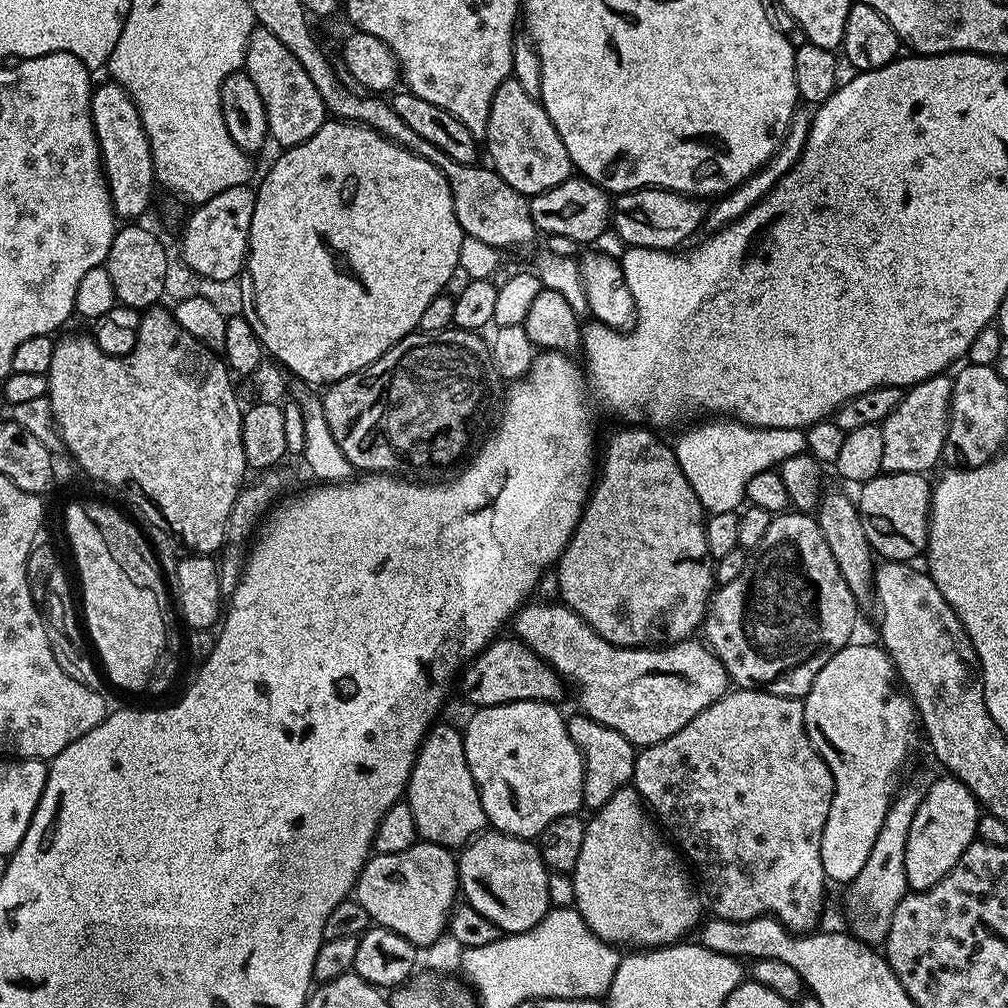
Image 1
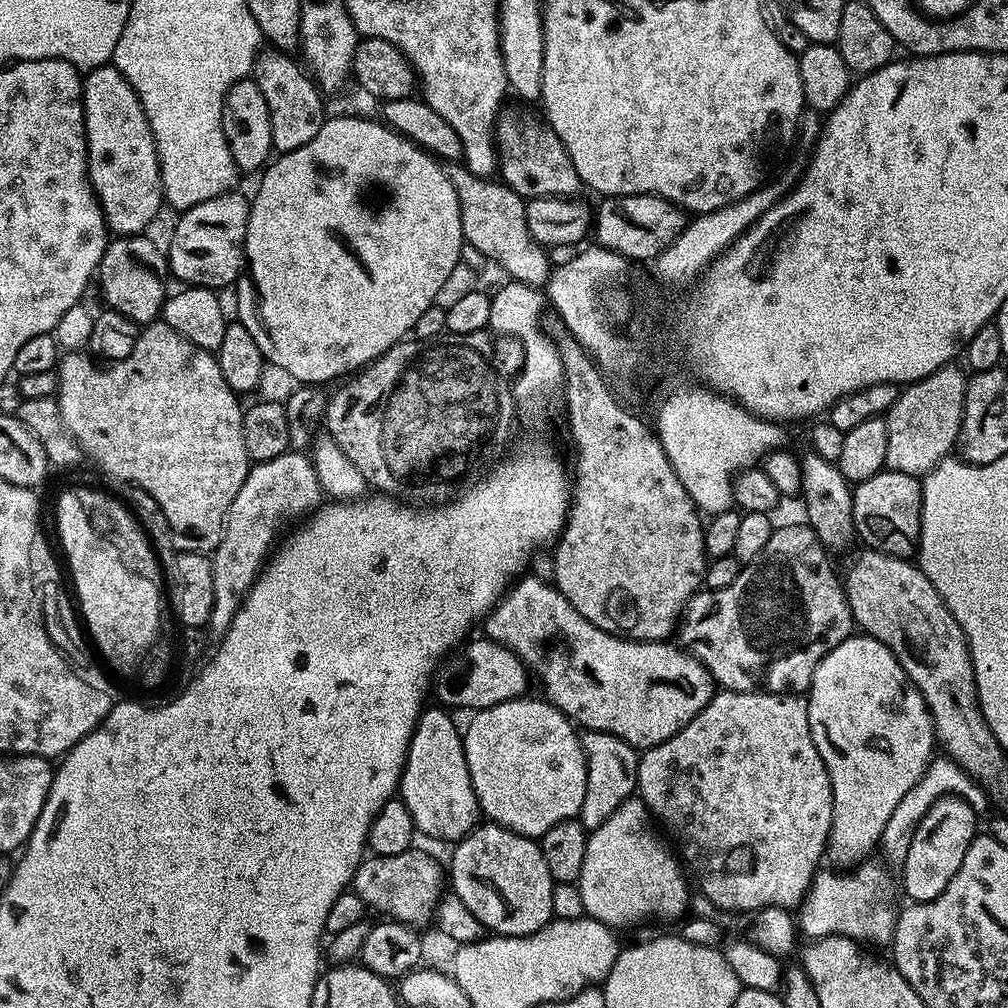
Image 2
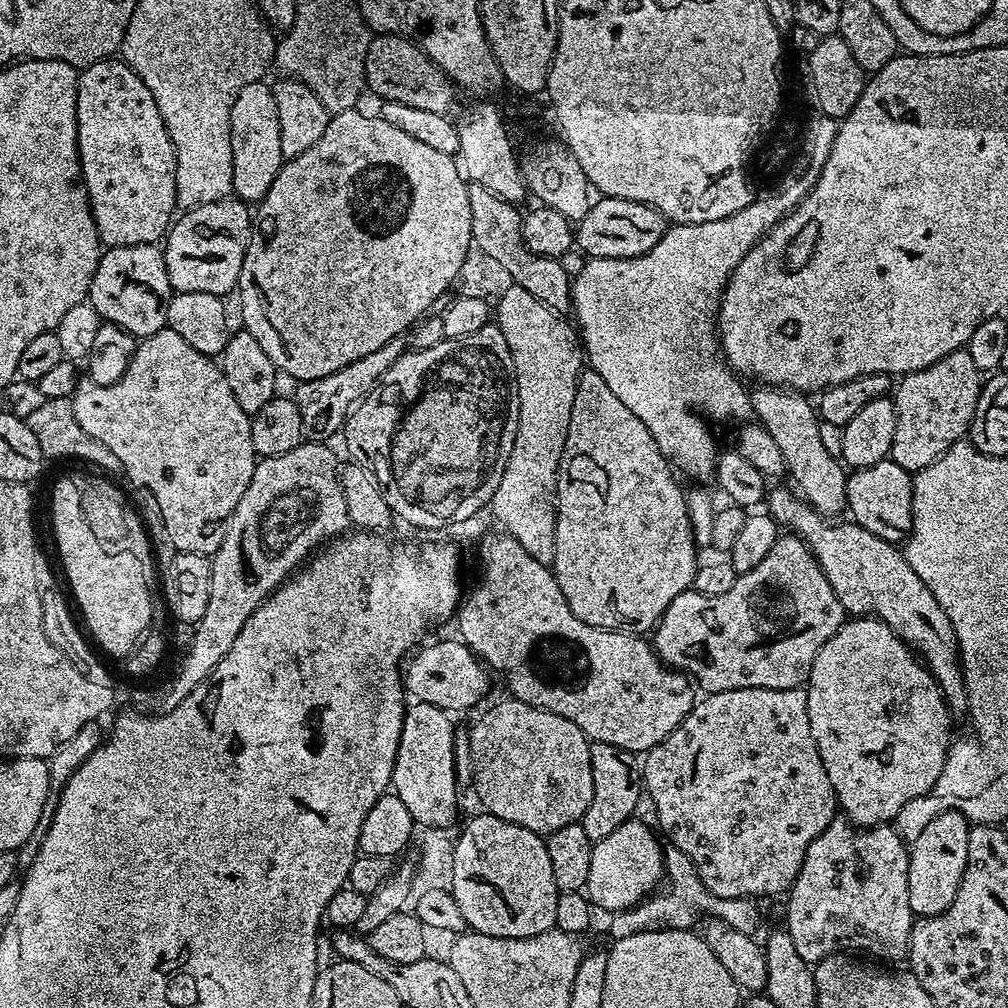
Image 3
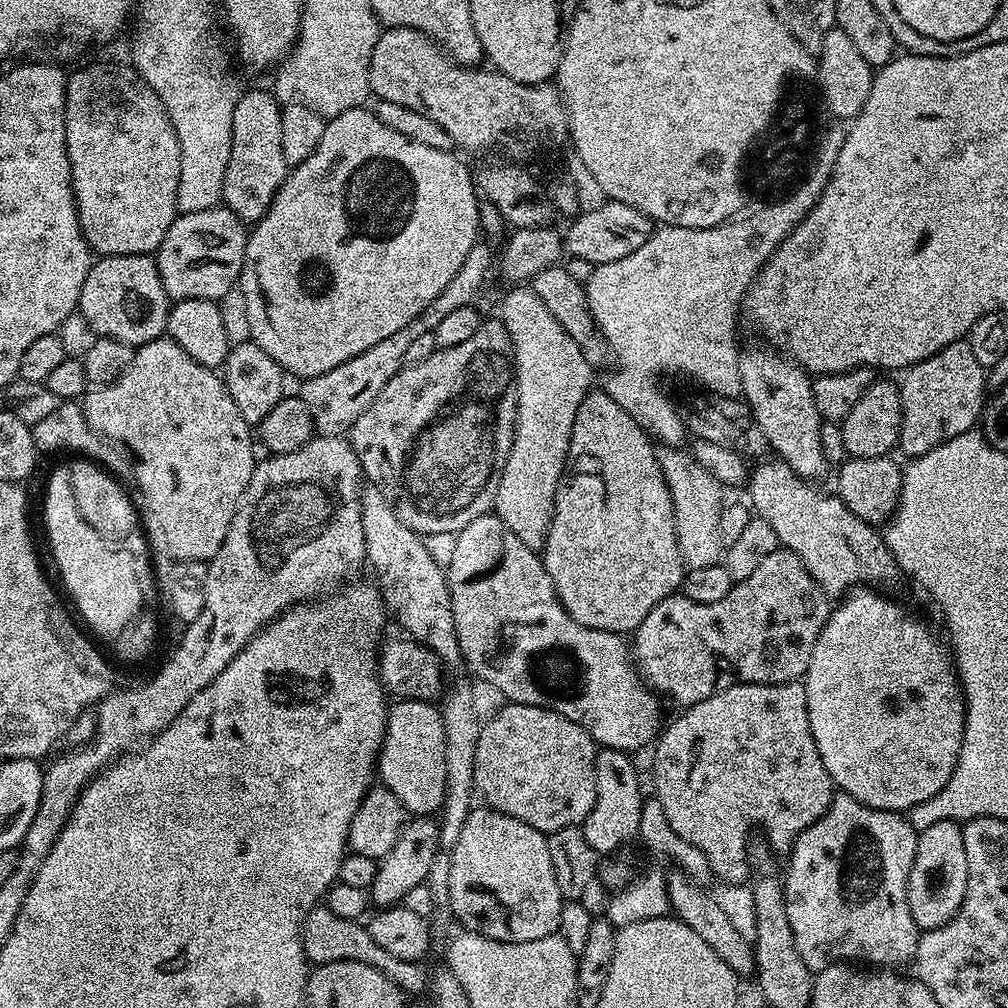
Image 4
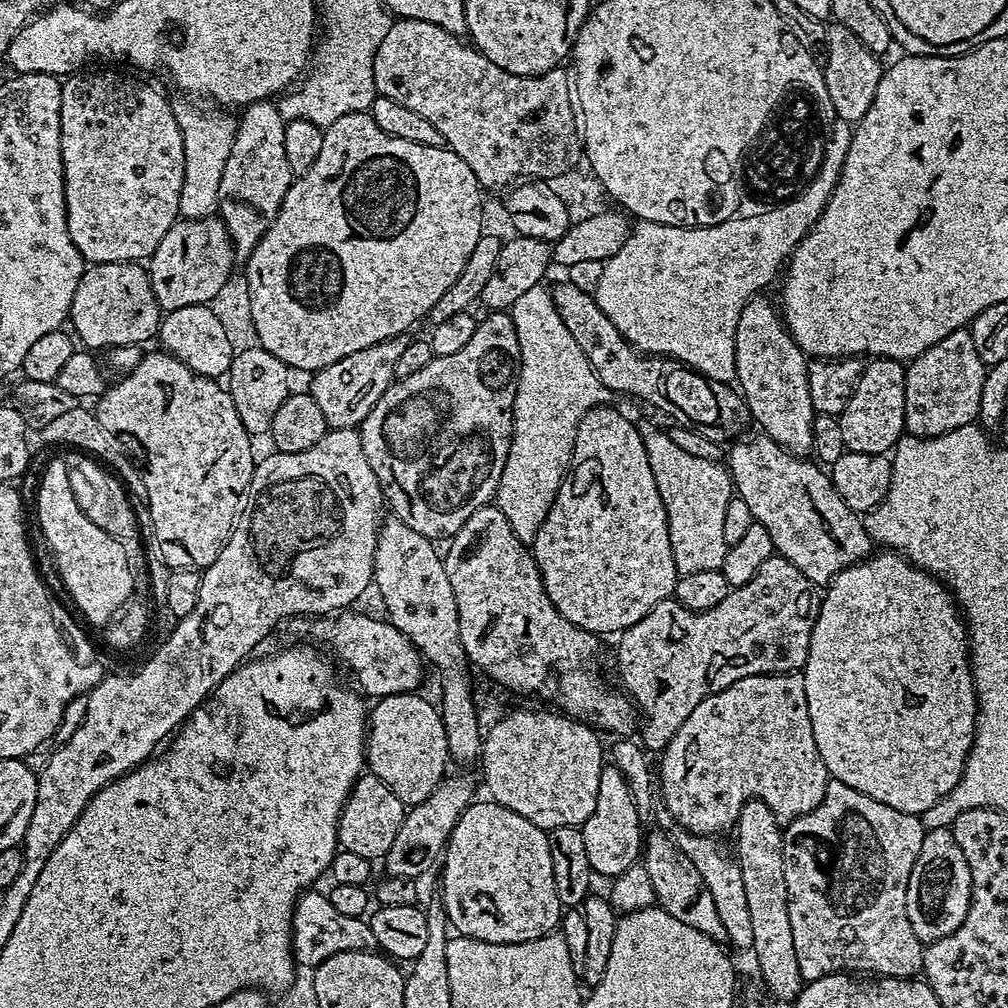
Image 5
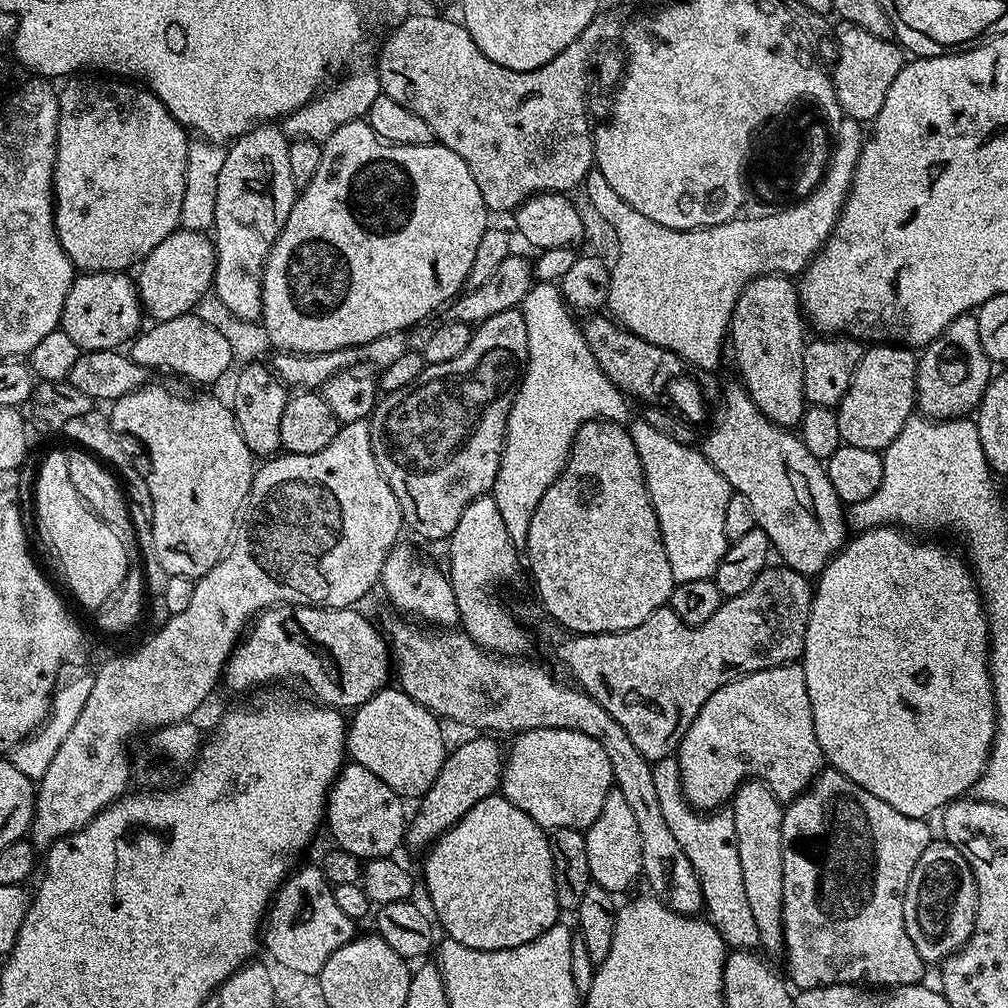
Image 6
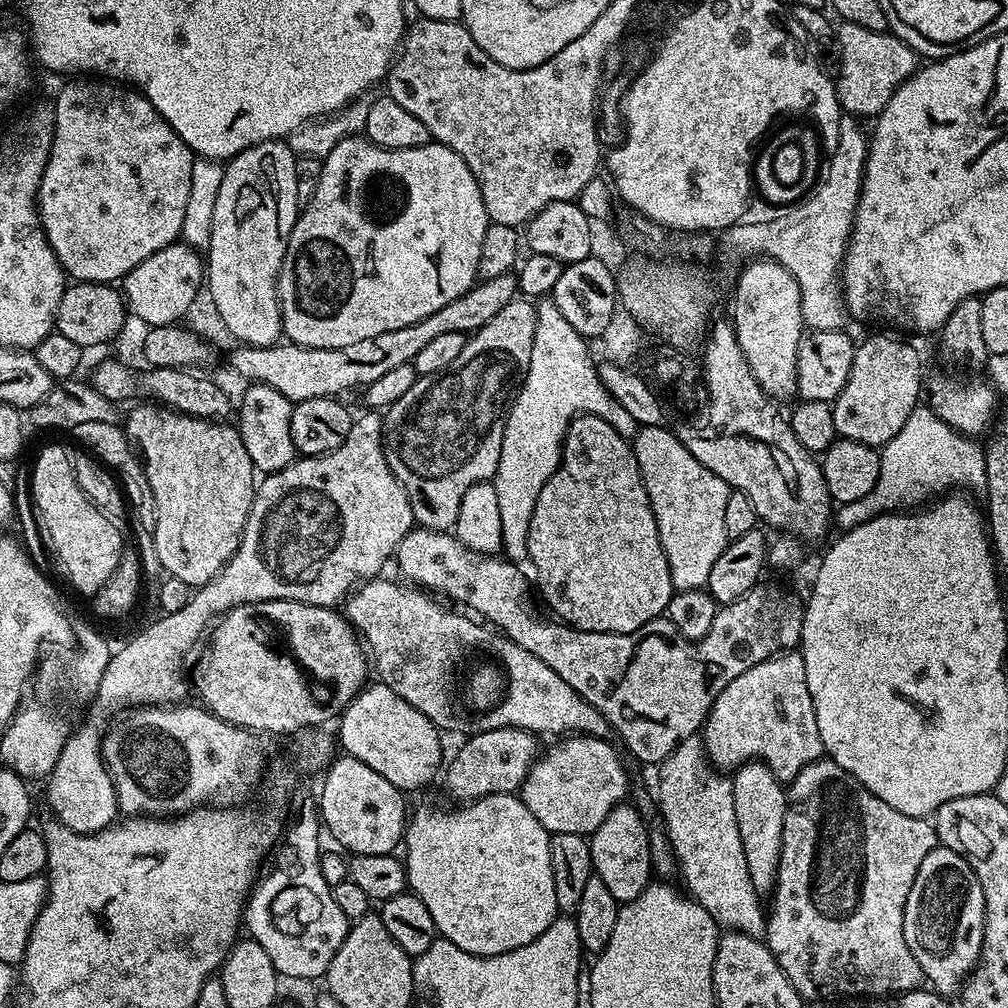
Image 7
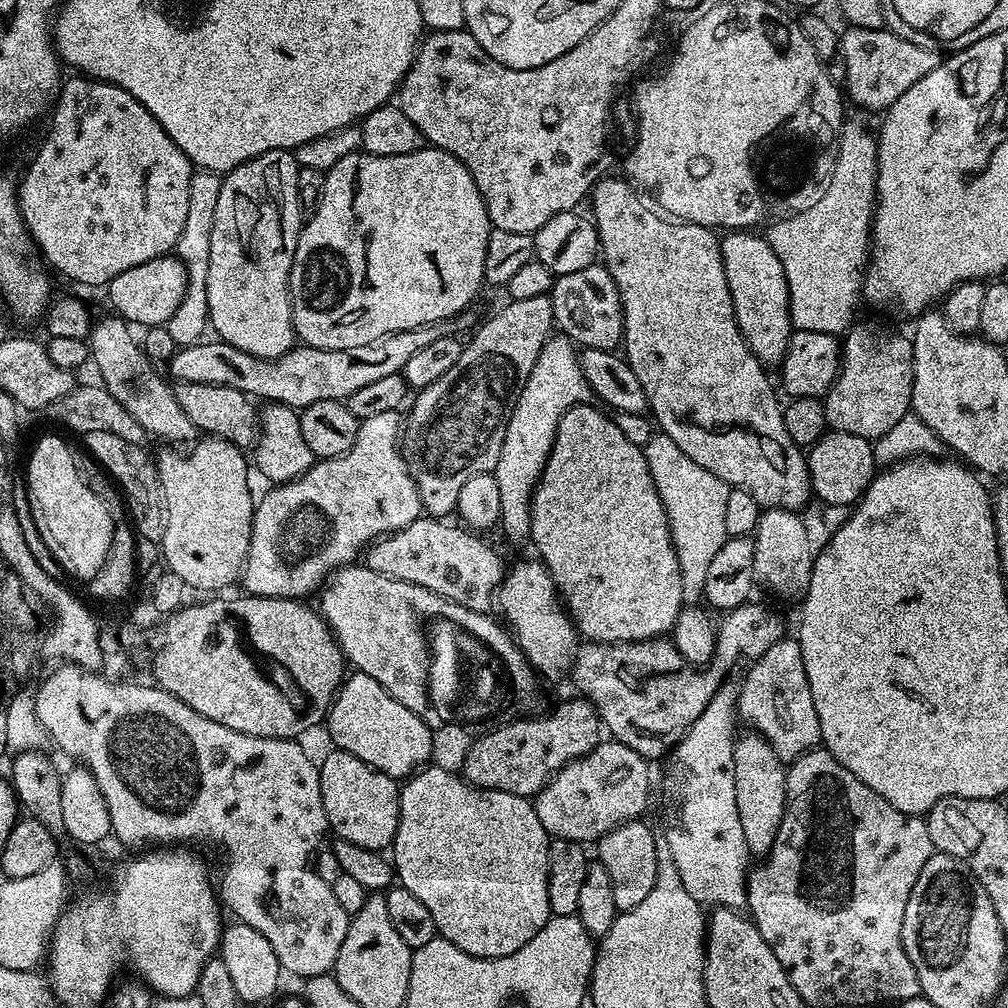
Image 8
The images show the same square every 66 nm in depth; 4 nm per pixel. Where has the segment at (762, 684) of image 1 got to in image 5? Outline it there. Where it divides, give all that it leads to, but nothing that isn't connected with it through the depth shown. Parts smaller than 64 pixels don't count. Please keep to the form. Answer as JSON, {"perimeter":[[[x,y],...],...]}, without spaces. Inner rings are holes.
{"perimeter":[[[774,554],[770,558],[766,558],[766,562],[762,562],[762,566],[758,569],[758,574],[754,574],[754,578],[750,578],[750,582],[746,582],[746,586],[738,586],[731,589],[731,592],[726,594],[726,598],[723,598],[722,602],[719,602],[713,609],[692,612],[675,598],[669,598],[658,602],[658,606],[654,606],[654,610],[650,610],[650,614],[646,614],[646,618],[634,622],[634,626],[630,626],[624,632],[619,633],[617,640],[620,641],[616,644],[616,672],[620,675],[621,684],[619,684],[619,687],[627,693],[642,717],[638,724],[638,736],[642,741],[643,747],[652,754],[663,752],[664,747],[670,742],[670,738],[674,738],[678,726],[682,726],[682,722],[686,722],[686,718],[690,718],[690,713],[694,710],[694,706],[698,706],[698,702],[702,702],[710,694],[726,690],[726,686],[730,686],[742,678],[783,676],[785,674],[799,673],[803,669],[804,663],[808,660],[810,638],[814,630],[814,622],[820,616],[821,599],[821,589],[814,582],[810,582],[810,578],[806,578],[806,574],[802,574],[802,570],[798,570],[798,566],[794,566],[794,562],[790,562],[784,556]]]}

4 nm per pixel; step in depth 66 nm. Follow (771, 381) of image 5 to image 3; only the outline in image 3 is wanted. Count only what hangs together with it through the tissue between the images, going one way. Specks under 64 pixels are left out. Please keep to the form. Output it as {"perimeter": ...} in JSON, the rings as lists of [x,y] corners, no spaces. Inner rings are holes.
{"perimeter":[[[760,386],[757,389],[757,392],[751,393],[752,411],[757,417],[760,415],[759,423],[770,434],[772,444],[782,450],[787,475],[792,475],[804,503],[810,505],[819,516],[839,517],[836,515],[848,507],[846,486],[849,473],[845,465],[825,449],[820,433],[822,421],[813,401],[811,404],[807,395],[793,392],[790,388]]]}

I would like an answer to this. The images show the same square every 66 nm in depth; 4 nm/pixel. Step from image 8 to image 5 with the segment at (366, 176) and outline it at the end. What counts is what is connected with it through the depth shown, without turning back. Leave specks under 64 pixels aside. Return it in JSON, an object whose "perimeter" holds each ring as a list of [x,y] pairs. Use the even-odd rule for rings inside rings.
{"perimeter":[[[368,112],[346,114],[344,117],[338,118],[338,122],[334,122],[329,128],[324,129],[322,151],[319,152],[318,158],[314,158],[314,164],[310,166],[310,170],[306,170],[306,174],[293,179],[292,184],[286,190],[286,198],[282,198],[282,206],[278,210],[274,222],[266,230],[266,234],[258,242],[258,246],[246,257],[250,314],[253,316],[254,329],[257,330],[259,347],[274,354],[274,358],[278,358],[283,364],[288,365],[289,369],[296,371],[297,368],[300,372],[311,374],[338,362],[338,358],[346,358],[346,354],[354,354],[354,350],[366,350],[366,346],[374,346],[383,340],[405,335],[409,330],[412,330],[408,328],[414,327],[419,320],[423,321],[427,317],[428,311],[434,306],[434,302],[438,302],[438,298],[442,298],[442,294],[446,294],[446,290],[450,290],[450,286],[454,286],[454,282],[458,282],[458,274],[462,274],[462,266],[466,266],[466,258],[470,258],[474,245],[477,244],[478,238],[485,231],[484,208],[480,205],[480,195],[482,195],[482,189],[478,178],[474,178],[474,170],[470,170],[470,166],[466,166],[466,162],[462,162],[462,158],[458,158],[458,154],[454,154],[451,148],[447,146],[442,148],[422,146],[418,142],[406,142],[406,138],[394,138],[390,134],[386,134],[386,130],[382,130],[378,126],[378,122],[374,122],[374,118]]]}

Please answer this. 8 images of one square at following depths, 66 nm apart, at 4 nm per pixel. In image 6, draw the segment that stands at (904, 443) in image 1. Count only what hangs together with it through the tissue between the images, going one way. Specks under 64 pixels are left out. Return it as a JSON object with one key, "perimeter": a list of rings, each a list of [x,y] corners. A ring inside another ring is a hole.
{"perimeter":[[[969,314],[954,318],[939,338],[919,353],[916,361],[916,408],[930,420],[955,420],[975,413],[986,386],[992,381],[994,364],[986,358],[978,339],[978,322]]]}

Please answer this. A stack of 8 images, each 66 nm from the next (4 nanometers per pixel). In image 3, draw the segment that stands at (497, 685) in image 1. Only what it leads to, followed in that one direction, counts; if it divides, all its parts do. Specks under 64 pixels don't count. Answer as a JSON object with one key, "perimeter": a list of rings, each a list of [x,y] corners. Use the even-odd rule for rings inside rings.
{"perimeter":[[[459,638],[440,640],[437,644],[427,644],[417,647],[402,665],[402,683],[405,693],[413,701],[438,706],[442,711],[449,714],[457,714],[456,712],[464,712],[467,708],[474,707],[488,692],[488,676],[490,677],[490,672],[484,661],[477,658],[469,650],[467,644]]]}

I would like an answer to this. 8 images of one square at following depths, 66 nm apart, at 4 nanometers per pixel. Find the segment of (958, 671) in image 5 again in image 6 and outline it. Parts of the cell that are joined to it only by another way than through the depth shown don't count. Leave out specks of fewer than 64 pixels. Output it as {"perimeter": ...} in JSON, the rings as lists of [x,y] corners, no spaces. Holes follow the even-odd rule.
{"perimeter":[[[896,526],[861,531],[857,540],[856,537],[849,539],[840,553],[825,566],[814,584],[802,667],[814,714],[814,734],[824,752],[825,761],[835,771],[846,774],[850,782],[874,794],[874,798],[882,798],[886,806],[894,806],[898,814],[922,820],[931,817],[931,812],[939,813],[952,801],[961,799],[975,789],[978,778],[988,765],[992,739],[996,736],[996,699],[992,693],[992,675],[988,673],[988,613],[984,610],[984,601],[976,587],[976,577],[971,567],[962,559],[961,553],[959,556],[948,548],[923,544],[920,540],[911,540],[907,535],[911,536]]]}

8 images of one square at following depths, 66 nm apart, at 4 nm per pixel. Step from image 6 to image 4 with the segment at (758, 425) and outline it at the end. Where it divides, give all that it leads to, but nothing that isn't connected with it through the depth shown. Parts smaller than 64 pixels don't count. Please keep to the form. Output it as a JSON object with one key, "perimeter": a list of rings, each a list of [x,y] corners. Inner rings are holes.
{"perimeter":[[[771,458],[771,459],[772,460],[765,459],[763,462],[760,462],[760,463],[765,462],[765,464],[760,464],[760,465],[757,466],[757,468],[756,468],[756,465],[755,465],[755,467],[753,467],[751,469],[750,479],[749,479],[749,481],[746,485],[746,491],[748,491],[750,495],[752,495],[752,500],[750,499],[751,507],[754,509],[755,515],[760,516],[766,522],[770,522],[771,528],[774,529],[774,534],[778,534],[778,538],[780,539],[781,545],[783,545],[783,547],[787,548],[789,552],[793,552],[794,554],[798,554],[798,558],[802,558],[802,564],[804,566],[806,566],[806,570],[808,571],[808,573],[810,573],[812,575],[812,577],[814,578],[814,582],[818,582],[818,586],[821,588],[821,590],[823,590],[823,592],[828,593],[829,597],[840,598],[840,597],[843,597],[845,594],[853,591],[853,589],[855,589],[857,586],[880,586],[880,585],[876,585],[876,584],[884,584],[884,583],[887,582],[887,580],[892,580],[892,579],[895,578],[895,576],[898,576],[898,569],[896,567],[896,559],[893,558],[892,551],[889,550],[889,548],[887,548],[886,545],[884,544],[883,535],[881,535],[881,533],[879,531],[877,531],[877,529],[875,527],[873,527],[873,525],[867,524],[865,522],[865,520],[863,520],[862,518],[858,518],[858,514],[854,514],[853,512],[851,512],[851,510],[848,509],[847,506],[845,506],[845,504],[840,501],[839,495],[831,494],[832,496],[827,496],[826,493],[819,492],[819,490],[816,489],[816,488],[819,488],[819,487],[817,487],[817,485],[815,483],[813,483],[813,481],[804,480],[801,476],[796,474],[794,472],[794,470],[792,470],[790,468],[790,466],[786,466],[786,462],[784,460],[779,459],[779,458]]]}

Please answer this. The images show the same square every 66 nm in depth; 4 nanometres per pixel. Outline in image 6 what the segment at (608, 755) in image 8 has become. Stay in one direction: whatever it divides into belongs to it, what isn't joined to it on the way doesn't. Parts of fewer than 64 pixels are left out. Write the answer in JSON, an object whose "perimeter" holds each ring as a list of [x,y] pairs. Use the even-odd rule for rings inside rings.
{"perimeter":[[[530,728],[525,732],[517,732],[511,737],[512,749],[509,747],[506,752],[504,761],[504,774],[500,778],[499,791],[510,802],[514,802],[514,806],[518,806],[518,810],[522,810],[535,824],[539,824],[545,830],[553,828],[579,828],[587,830],[598,818],[598,813],[602,811],[602,802],[606,802],[606,794],[613,791],[614,777],[612,775],[612,767],[610,766],[610,758],[606,758],[606,750],[594,738],[590,738],[586,734],[582,734],[578,730],[558,730],[557,728]]]}

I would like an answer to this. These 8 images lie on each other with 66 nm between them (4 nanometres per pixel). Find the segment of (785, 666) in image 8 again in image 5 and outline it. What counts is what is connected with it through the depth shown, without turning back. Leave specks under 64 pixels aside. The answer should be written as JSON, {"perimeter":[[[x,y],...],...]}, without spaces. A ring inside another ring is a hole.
{"perimeter":[[[800,674],[751,676],[726,686],[726,690],[710,694],[702,702],[698,702],[698,706],[694,706],[694,710],[690,713],[690,718],[686,718],[686,722],[682,722],[682,726],[678,726],[674,738],[670,738],[664,751],[659,753],[658,760],[660,760],[660,768],[658,764],[658,790],[662,795],[662,804],[664,800],[669,814],[681,824],[679,827],[683,831],[691,832],[693,836],[716,838],[721,835],[719,832],[731,833],[735,829],[747,800],[766,802],[766,806],[770,806],[770,810],[774,810],[774,814],[781,822],[796,820],[823,802],[826,786],[830,779],[826,770],[826,762],[822,762],[822,754],[818,754],[818,746],[814,746],[814,730],[810,726],[810,710],[806,706],[806,686],[804,685],[804,677]]]}

